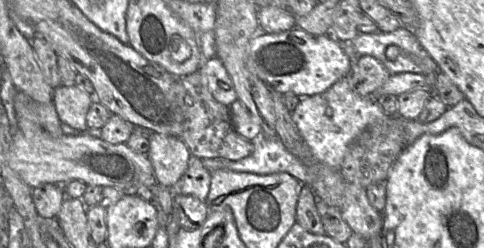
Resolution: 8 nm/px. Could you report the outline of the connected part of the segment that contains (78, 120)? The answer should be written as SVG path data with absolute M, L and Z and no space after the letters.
M60 85L54 91L53 103L62 123L68 124L80 132L87 127L87 113L94 100L78 85Z

